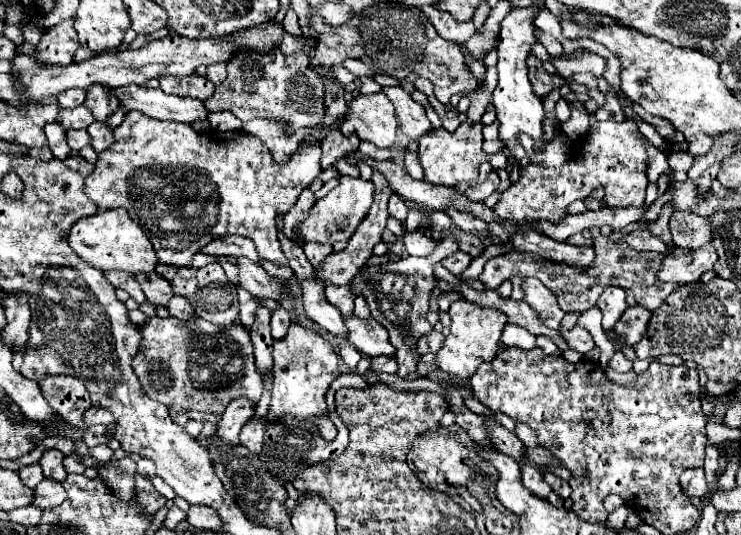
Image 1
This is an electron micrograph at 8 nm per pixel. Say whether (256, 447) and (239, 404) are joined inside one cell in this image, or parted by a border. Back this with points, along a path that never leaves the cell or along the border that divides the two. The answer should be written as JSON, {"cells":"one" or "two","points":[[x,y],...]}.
{"cells":"two","points":[[239,444],[240,431],[242,430],[242,427],[252,417]]}

